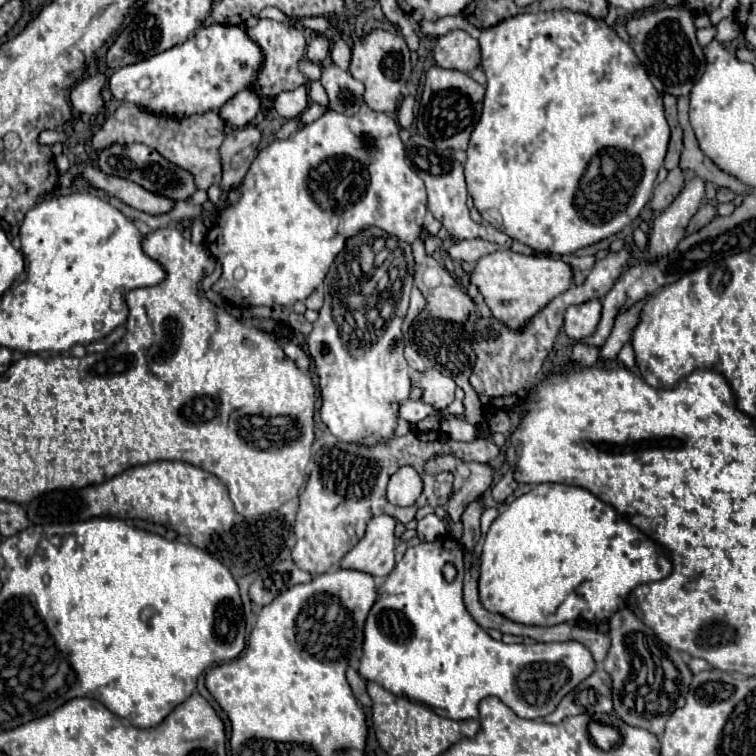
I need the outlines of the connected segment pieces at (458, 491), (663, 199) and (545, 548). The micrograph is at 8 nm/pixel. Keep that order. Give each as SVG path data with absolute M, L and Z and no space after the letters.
M439 456L427 462L427 470L431 474L439 474L443 470L451 470L455 474L453 492L447 502L451 520L459 520L467 504L477 500L493 484L493 468L489 464L473 466L473 462L461 462L453 456Z
M677 166L669 172L665 182L661 182L657 186L657 190L653 194L653 200L651 200L651 208L655 212L663 212L671 204L671 200L675 200L675 196L679 196L683 186L685 186L685 176L683 176L683 170Z
M537 484L535 488L531 488L527 494L515 498L509 506L505 506L501 510L501 514L493 520L487 536L485 536L485 544L483 544L483 554L481 554L481 576L479 576L479 598L483 608L487 608L489 612L501 614L513 622L519 624L527 624L527 626L555 626L561 622L569 622L569 620L589 620L589 622L601 622L601 620L609 620L619 608L625 608L627 596L639 586L639 584L647 584L647 582L655 582L655 580L663 580L671 574L671 560L669 556L663 552L663 548L659 548L659 544L655 544L647 534L643 534L639 528L635 528L631 522L627 522L611 504L605 504L603 500L599 500L597 496L593 496L591 492L587 492L585 488L579 486L569 486L569 484Z

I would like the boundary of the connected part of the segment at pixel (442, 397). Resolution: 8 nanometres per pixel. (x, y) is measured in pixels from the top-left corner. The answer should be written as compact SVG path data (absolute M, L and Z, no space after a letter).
M427 368L427 372L413 372L411 376L413 386L423 388L423 402L431 404L437 410L447 408L455 400L455 382L435 368Z

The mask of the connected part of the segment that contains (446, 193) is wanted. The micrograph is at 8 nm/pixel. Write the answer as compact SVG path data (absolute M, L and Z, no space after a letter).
M453 158L449 172L435 176L435 174L429 174L429 172L419 170L419 176L423 178L425 188L427 188L427 196L429 196L427 206L429 206L429 210L433 212L435 220L439 220L439 222L445 226L445 230L449 232L449 236L453 236L453 238L457 238L457 240L481 238L481 240L495 242L495 244L499 244L499 246L503 246L503 248L511 248L513 240L511 240L507 234L503 234L501 230L493 228L491 224L485 224L485 222L483 222L483 224L477 224L477 222L473 222L473 220L469 218L469 210L467 210L467 186L465 186L465 176L463 176L463 164L461 164L461 162L457 162L457 160Z

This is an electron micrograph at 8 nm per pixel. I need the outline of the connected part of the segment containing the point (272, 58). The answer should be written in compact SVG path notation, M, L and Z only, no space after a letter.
M259 20L257 26L247 28L247 34L261 46L263 56L265 56L259 78L253 84L253 90L259 96L273 98L283 90L295 90L309 82L307 76L299 70L299 62L305 58L305 52L307 52L307 42L305 42L305 36L295 26L275 22L275 20Z

